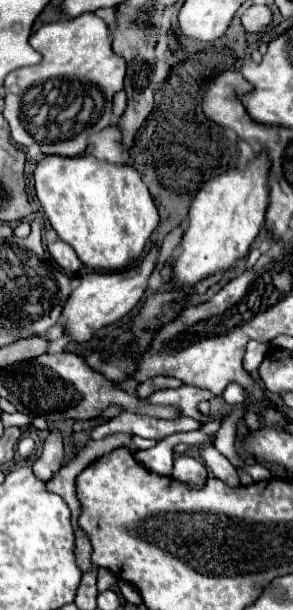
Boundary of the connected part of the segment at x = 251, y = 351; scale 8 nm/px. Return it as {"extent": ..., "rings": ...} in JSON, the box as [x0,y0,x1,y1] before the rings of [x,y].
{"extent":[243,341,267,375],"rings":[[[249,341],[247,353],[245,353],[245,357],[243,357],[243,367],[245,367],[247,373],[251,373],[251,375],[257,373],[259,365],[261,365],[261,361],[263,361],[263,357],[265,357],[265,351],[267,351],[267,345],[263,345],[263,343],[259,343],[259,341]]]}

